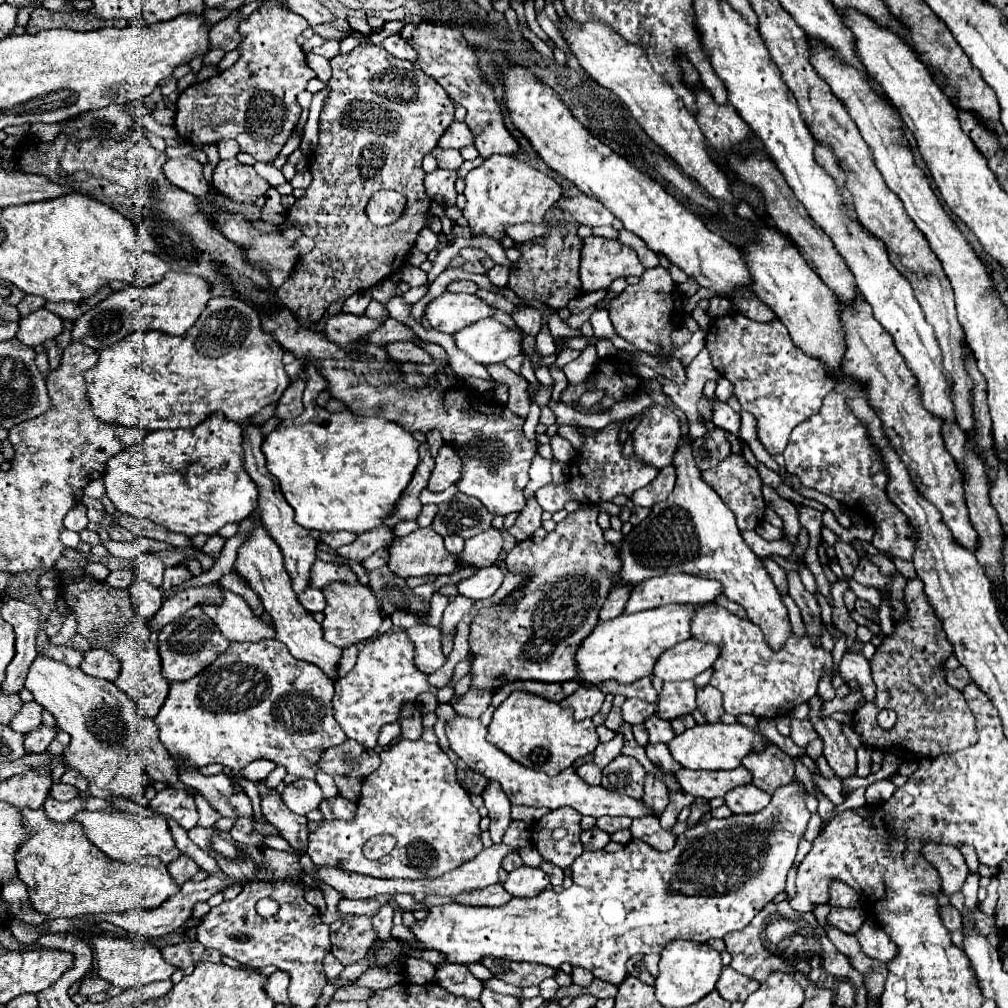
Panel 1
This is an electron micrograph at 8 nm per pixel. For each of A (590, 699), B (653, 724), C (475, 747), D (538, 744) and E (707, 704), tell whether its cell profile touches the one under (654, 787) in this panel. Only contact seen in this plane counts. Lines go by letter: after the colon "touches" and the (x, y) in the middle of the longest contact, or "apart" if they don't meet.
A: apart
B: apart
C: touches (649, 806)
D: apart
E: apart

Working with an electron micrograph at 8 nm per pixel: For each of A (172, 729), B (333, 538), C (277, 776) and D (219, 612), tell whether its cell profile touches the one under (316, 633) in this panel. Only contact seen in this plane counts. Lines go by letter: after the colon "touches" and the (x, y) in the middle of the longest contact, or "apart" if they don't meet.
A: touches (304, 660)
B: apart
C: apart
D: touches (275, 629)

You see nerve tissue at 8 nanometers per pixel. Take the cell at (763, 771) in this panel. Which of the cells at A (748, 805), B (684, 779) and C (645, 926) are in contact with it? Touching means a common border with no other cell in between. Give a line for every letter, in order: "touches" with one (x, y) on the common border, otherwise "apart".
A: touches (761, 789)
B: touches (748, 771)
C: touches (782, 785)

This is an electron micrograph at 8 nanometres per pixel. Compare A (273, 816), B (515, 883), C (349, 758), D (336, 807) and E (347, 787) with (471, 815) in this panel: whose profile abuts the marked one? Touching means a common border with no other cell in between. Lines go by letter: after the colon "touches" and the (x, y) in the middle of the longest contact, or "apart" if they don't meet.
A: touches (307, 842)
B: apart
C: touches (375, 769)
D: touches (344, 819)
E: touches (359, 791)

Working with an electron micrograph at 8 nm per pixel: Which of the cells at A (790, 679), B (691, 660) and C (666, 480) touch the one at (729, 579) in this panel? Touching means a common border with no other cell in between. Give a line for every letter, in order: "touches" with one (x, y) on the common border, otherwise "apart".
A: touches (764, 638)
B: apart
C: touches (673, 487)

